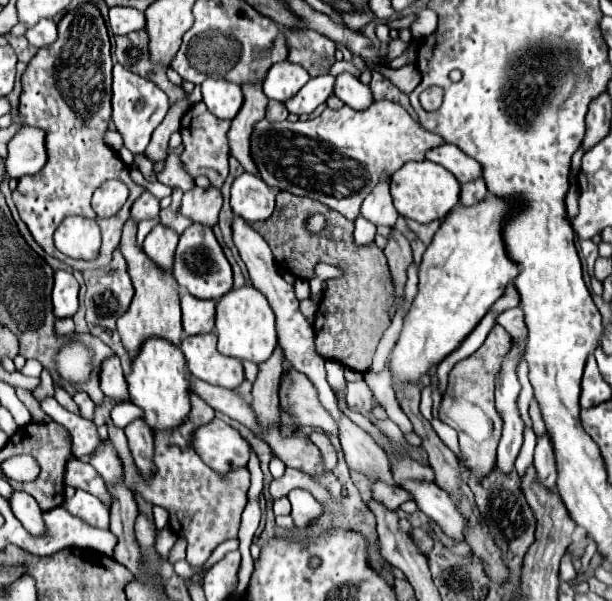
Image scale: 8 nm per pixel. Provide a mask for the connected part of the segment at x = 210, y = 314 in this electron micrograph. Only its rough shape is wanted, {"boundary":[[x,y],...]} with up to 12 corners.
{"boundary":[[181,294],[187,336],[215,328],[213,300]]}

